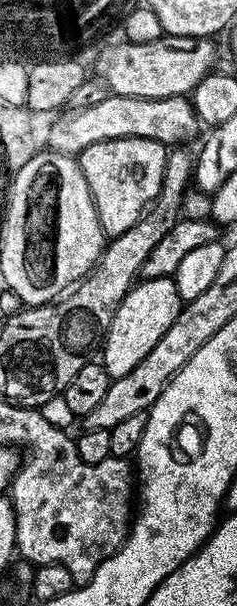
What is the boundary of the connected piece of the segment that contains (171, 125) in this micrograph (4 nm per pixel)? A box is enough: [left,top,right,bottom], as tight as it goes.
[46,93,199,155]

